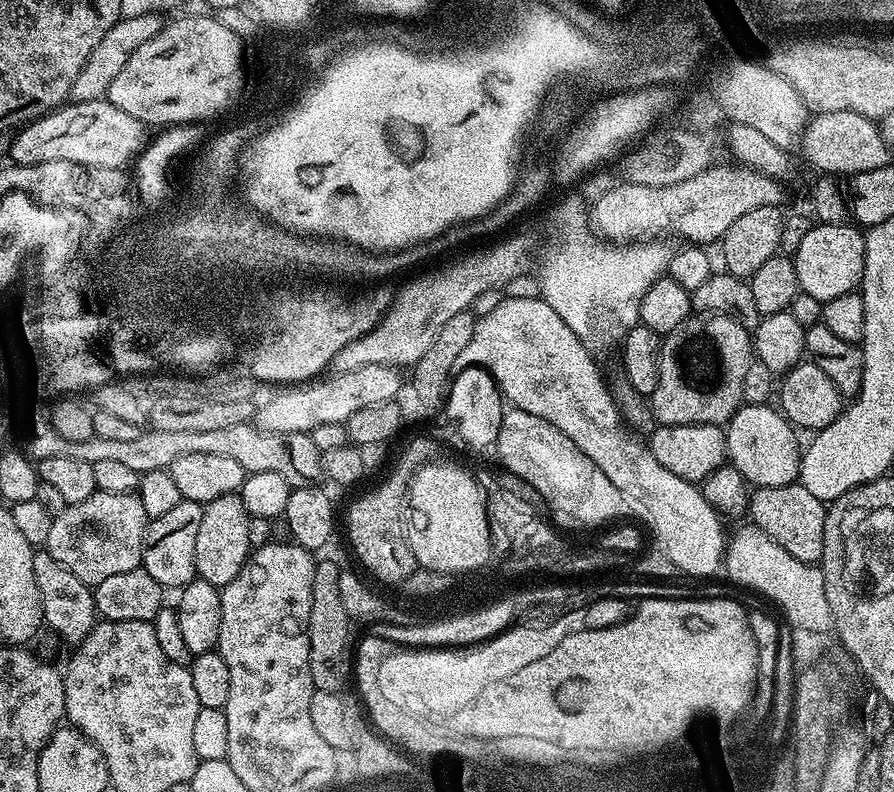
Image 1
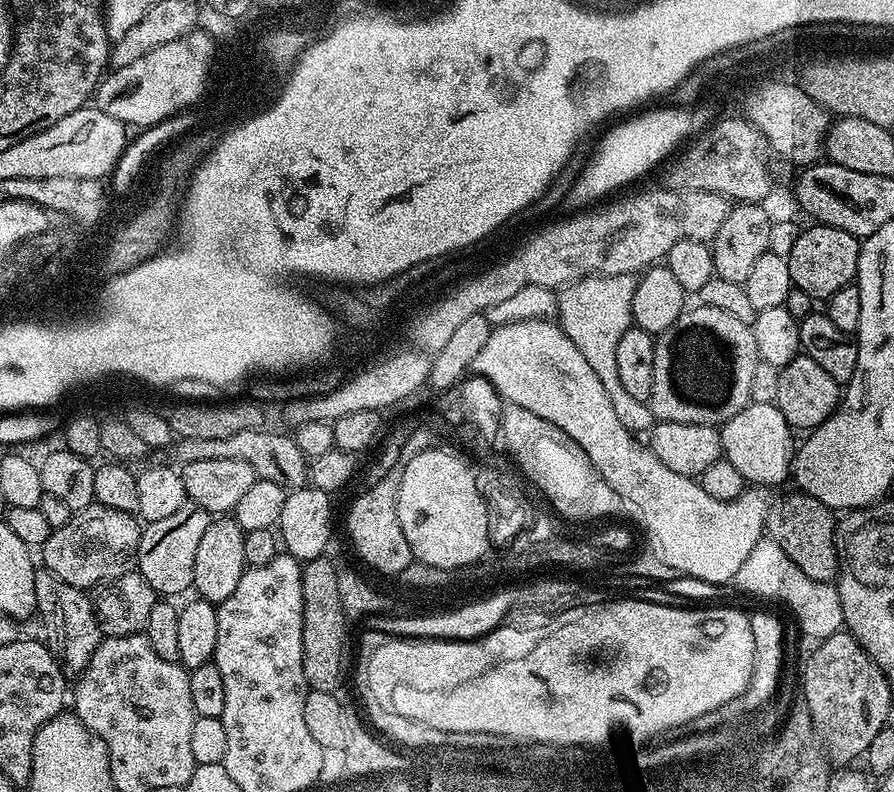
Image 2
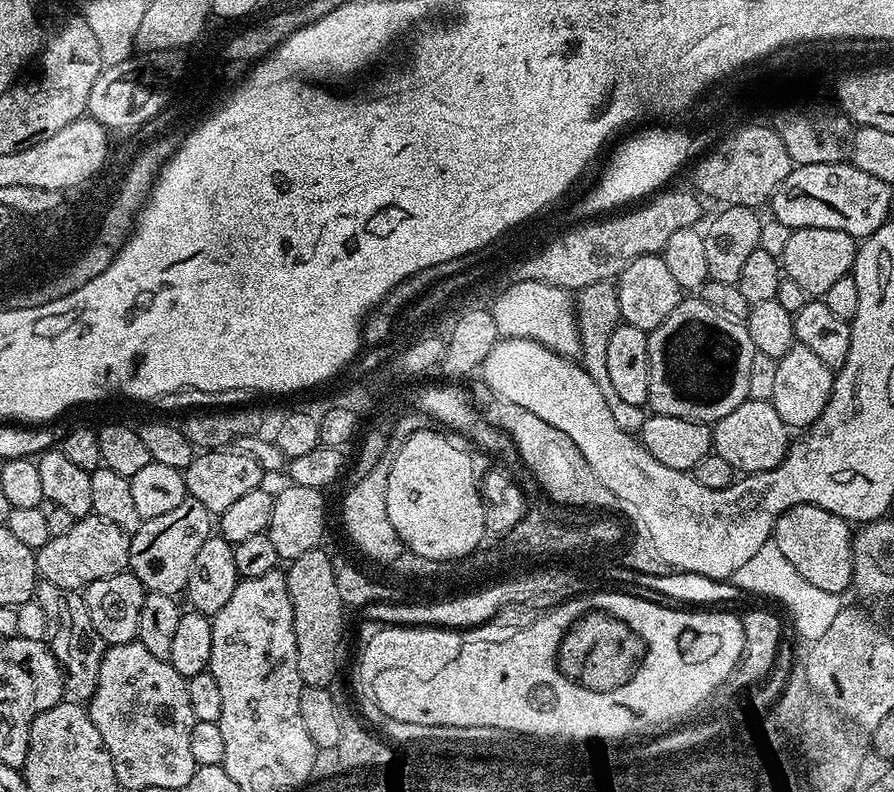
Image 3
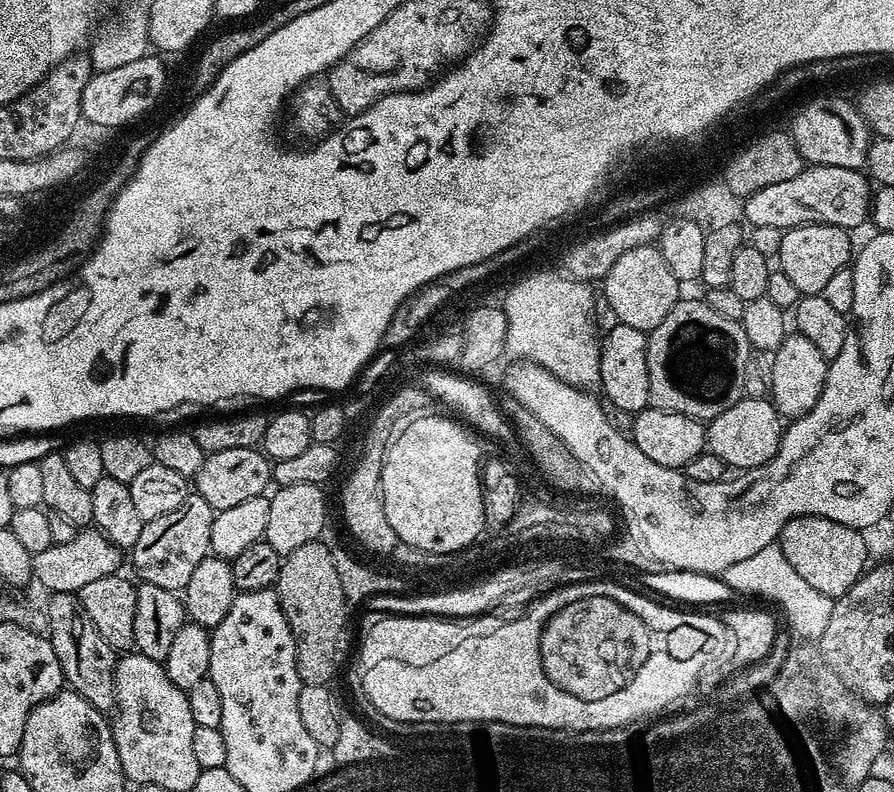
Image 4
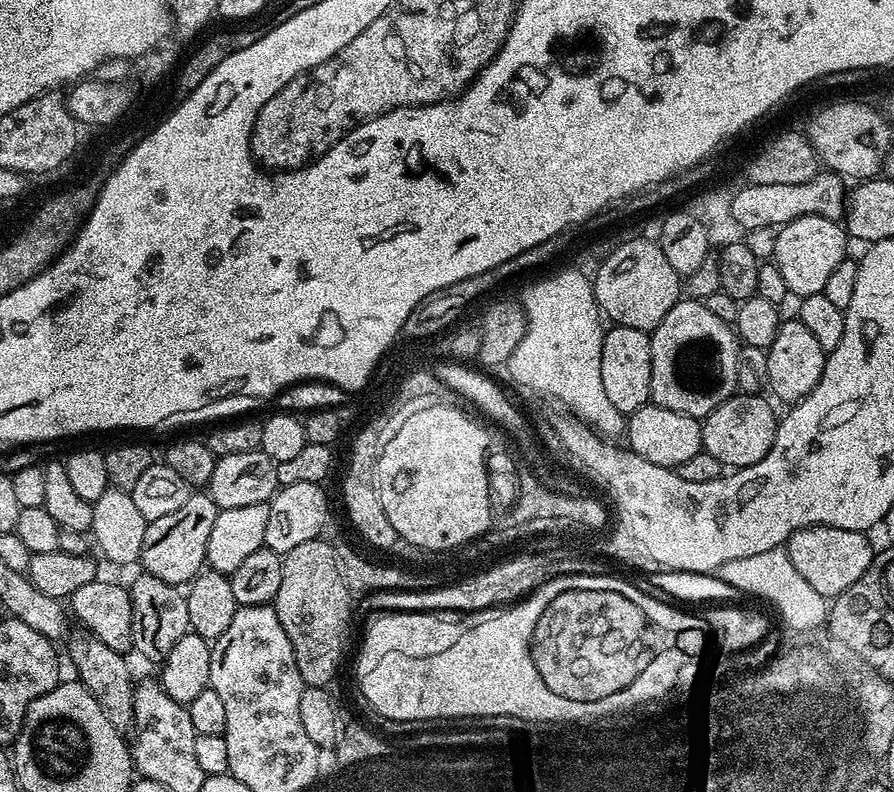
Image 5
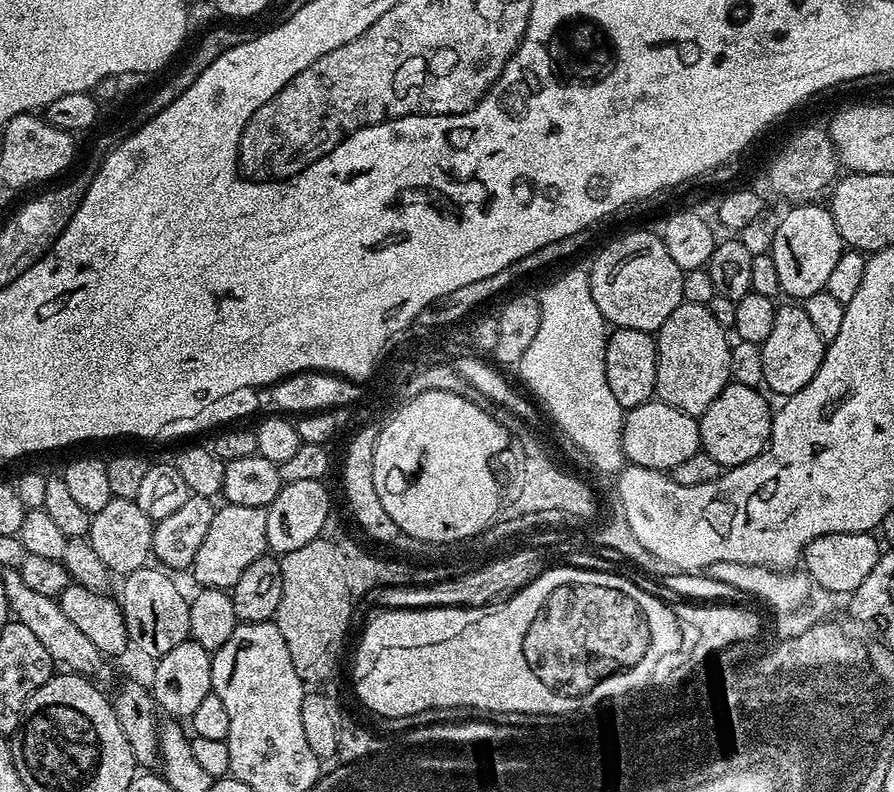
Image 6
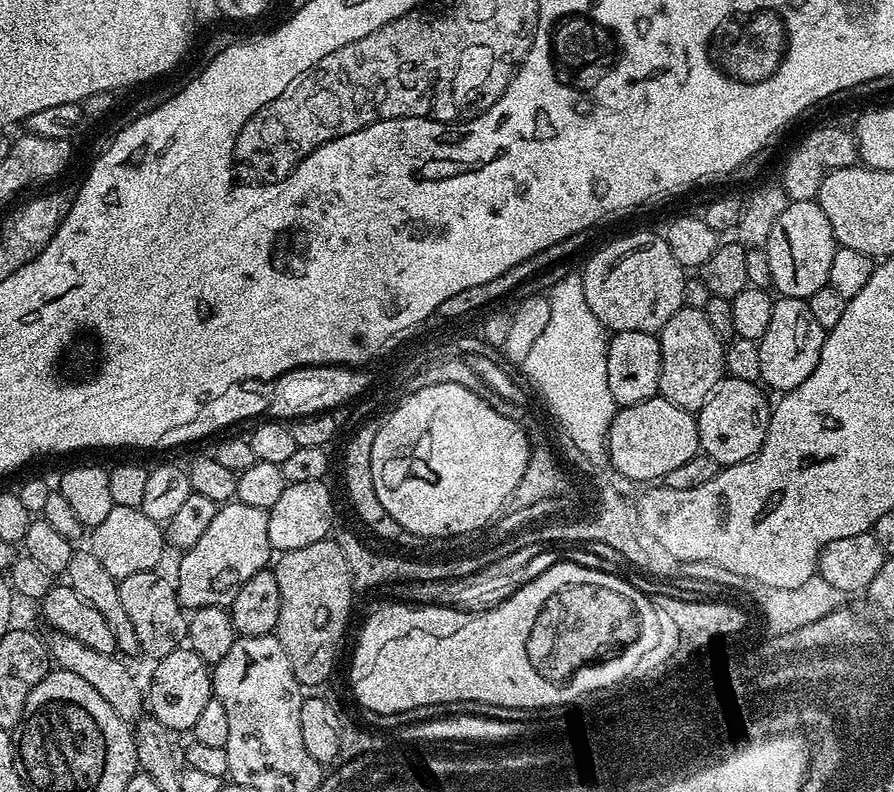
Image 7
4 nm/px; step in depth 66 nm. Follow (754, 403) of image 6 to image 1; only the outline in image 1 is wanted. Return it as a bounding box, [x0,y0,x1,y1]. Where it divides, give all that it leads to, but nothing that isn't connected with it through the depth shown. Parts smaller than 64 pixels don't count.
[724,404,802,488]

